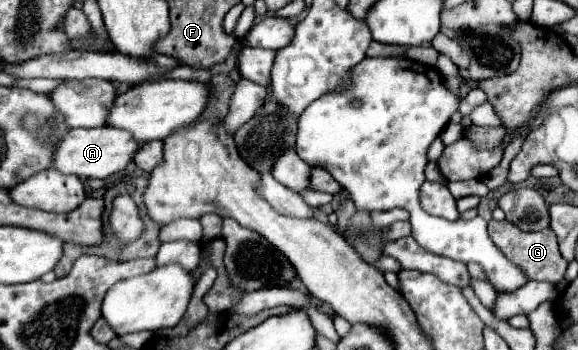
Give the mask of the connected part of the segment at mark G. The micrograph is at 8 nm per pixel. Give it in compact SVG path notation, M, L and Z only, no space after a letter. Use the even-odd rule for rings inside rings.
M490 220L488 236L510 262L514 262L516 266L520 266L524 270L524 274L530 280L550 282L550 274L554 274L558 270L558 240L556 240L556 234L552 232L552 228L544 228L540 232L522 232L518 226L510 224L508 220L504 220L504 222Z

